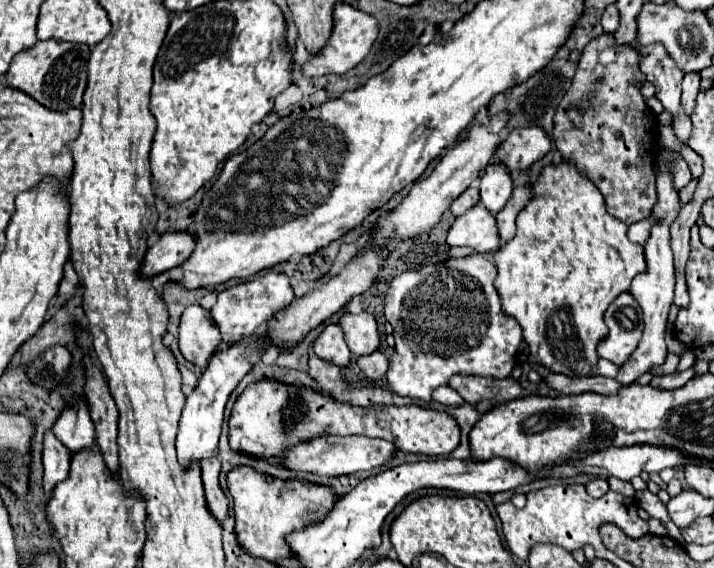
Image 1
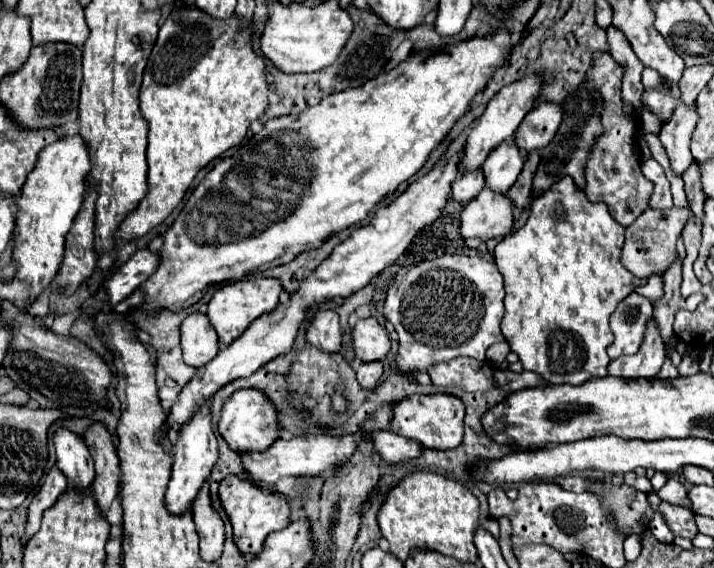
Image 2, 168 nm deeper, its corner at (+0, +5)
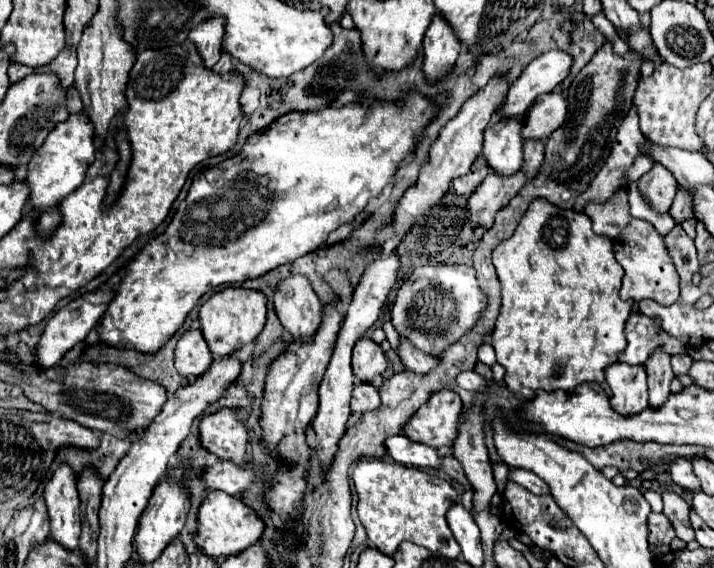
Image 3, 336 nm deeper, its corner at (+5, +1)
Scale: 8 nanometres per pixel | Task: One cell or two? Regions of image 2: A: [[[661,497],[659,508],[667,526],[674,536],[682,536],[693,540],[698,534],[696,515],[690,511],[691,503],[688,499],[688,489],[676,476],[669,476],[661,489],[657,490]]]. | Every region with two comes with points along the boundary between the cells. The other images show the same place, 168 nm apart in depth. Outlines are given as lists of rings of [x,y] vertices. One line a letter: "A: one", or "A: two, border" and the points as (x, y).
A: two, border (662, 501), (669, 501), (690, 508)

